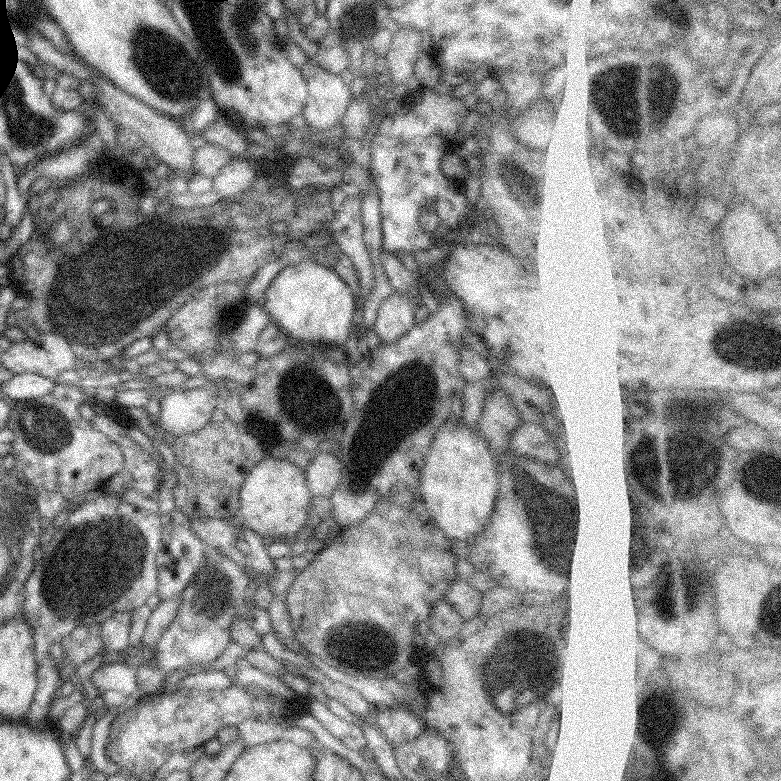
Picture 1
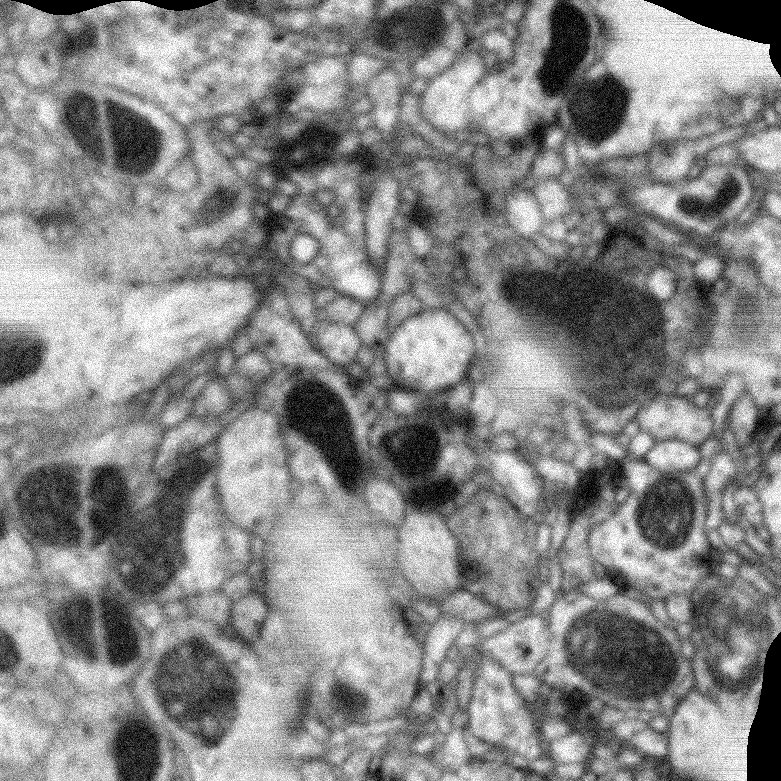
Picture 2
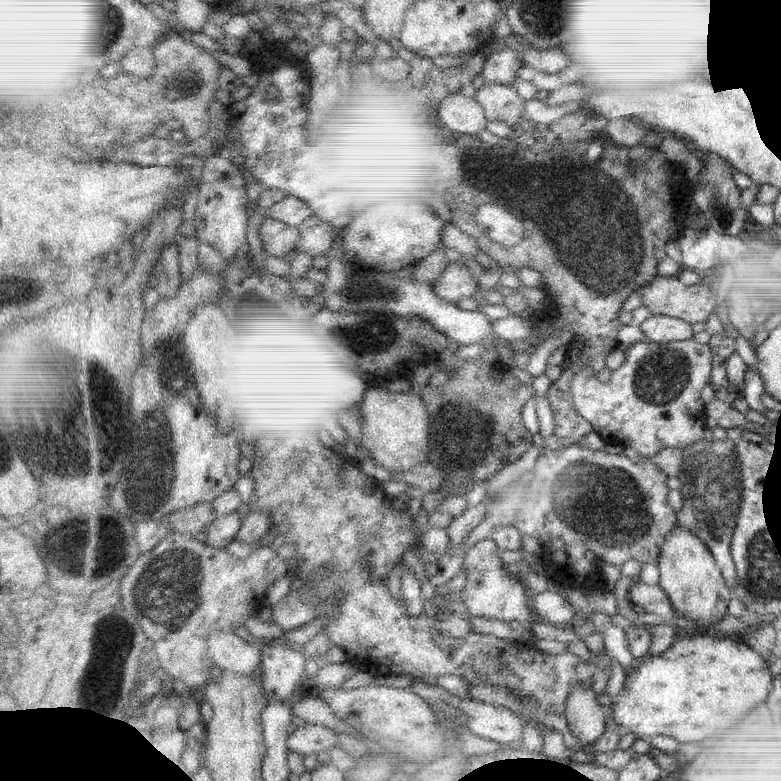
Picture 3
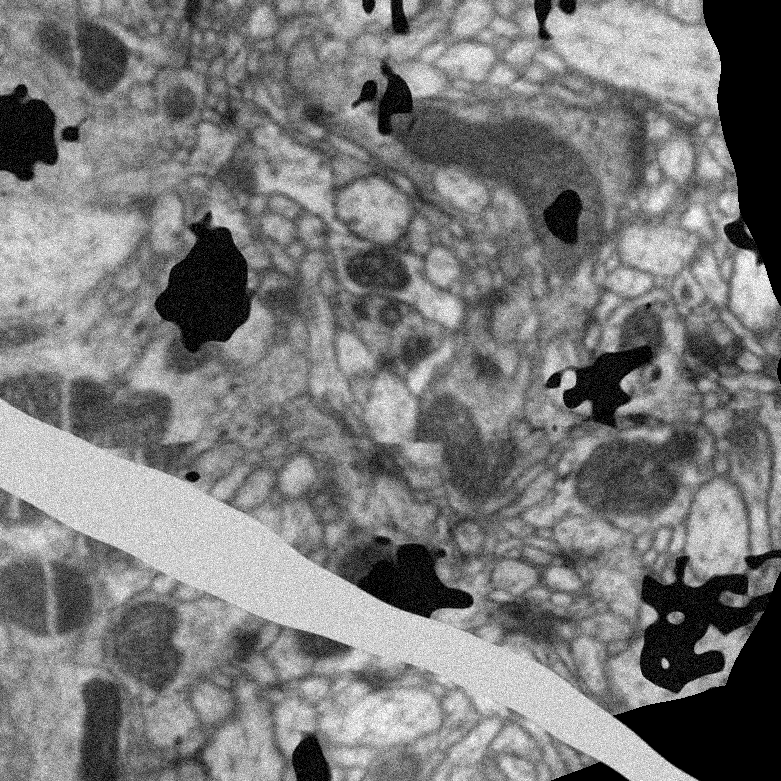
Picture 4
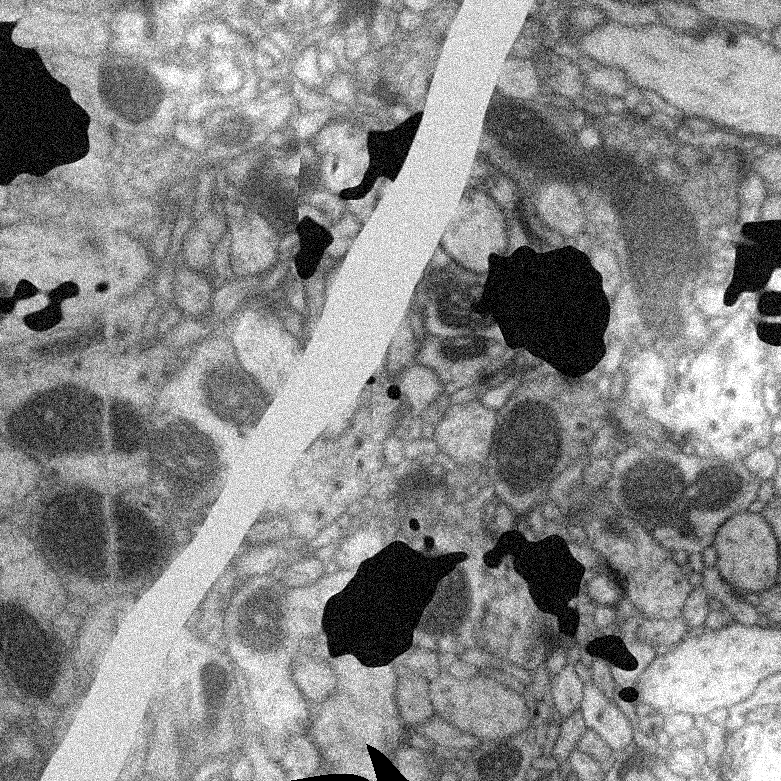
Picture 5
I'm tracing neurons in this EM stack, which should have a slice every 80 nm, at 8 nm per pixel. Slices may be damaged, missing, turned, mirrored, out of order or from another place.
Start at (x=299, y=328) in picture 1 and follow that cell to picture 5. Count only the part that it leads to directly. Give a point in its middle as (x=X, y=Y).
(x=475, y=232)

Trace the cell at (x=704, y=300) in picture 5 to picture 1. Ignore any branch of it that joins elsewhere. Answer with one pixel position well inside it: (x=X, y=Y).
(x=24, y=386)

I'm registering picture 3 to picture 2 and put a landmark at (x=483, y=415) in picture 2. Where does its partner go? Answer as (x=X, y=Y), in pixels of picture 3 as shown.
(x=455, y=287)

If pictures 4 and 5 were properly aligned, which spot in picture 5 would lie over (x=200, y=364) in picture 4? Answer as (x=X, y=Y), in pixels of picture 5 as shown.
(x=238, y=413)

